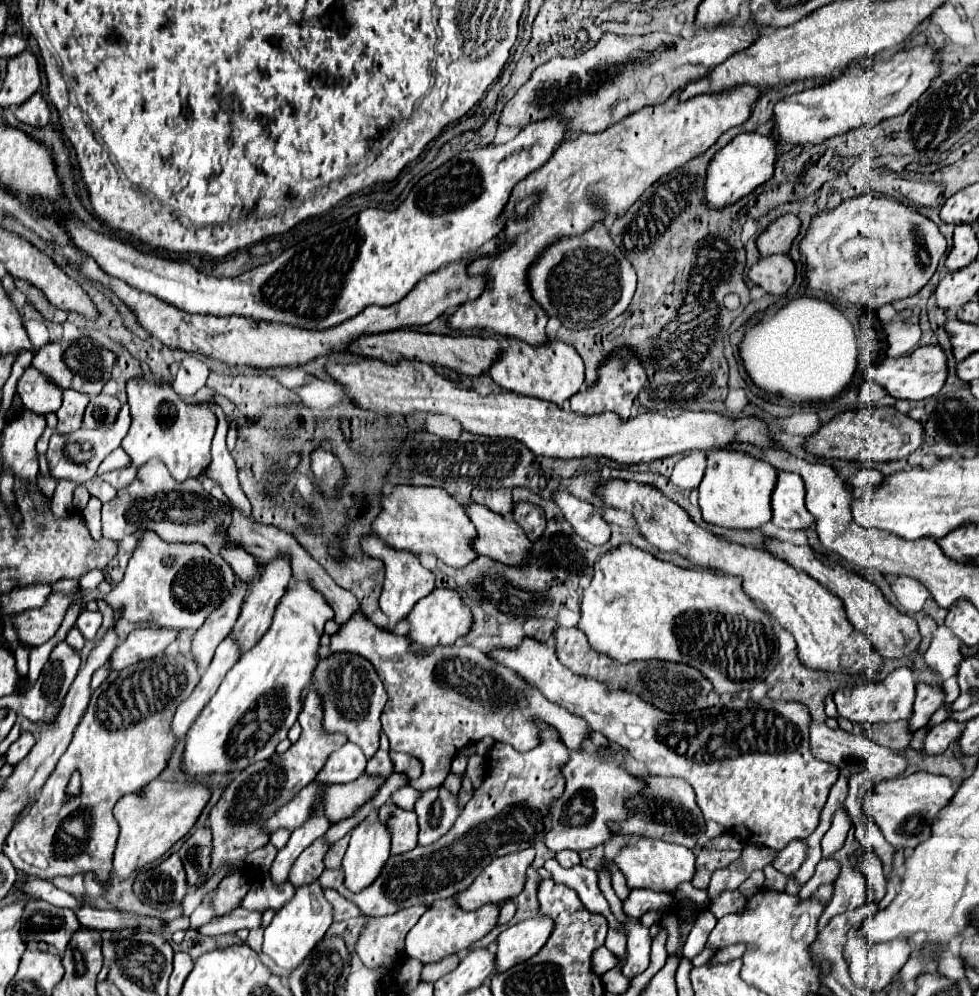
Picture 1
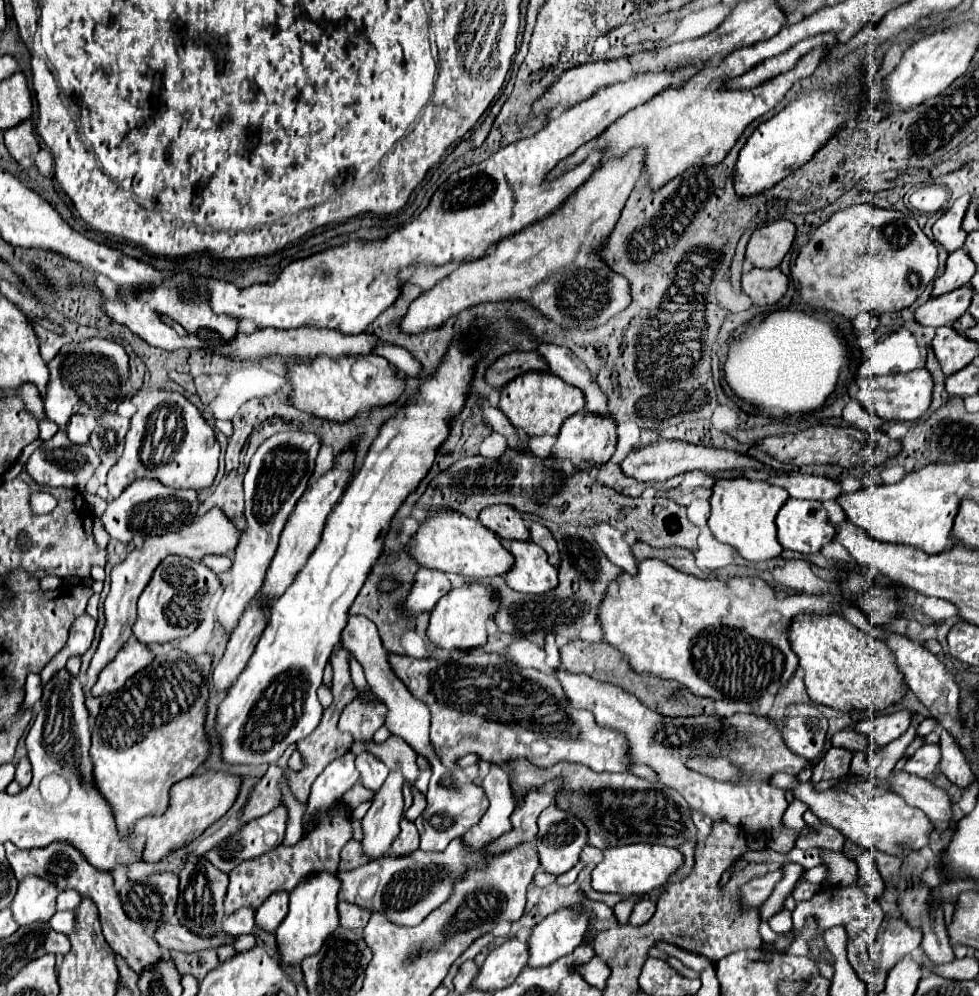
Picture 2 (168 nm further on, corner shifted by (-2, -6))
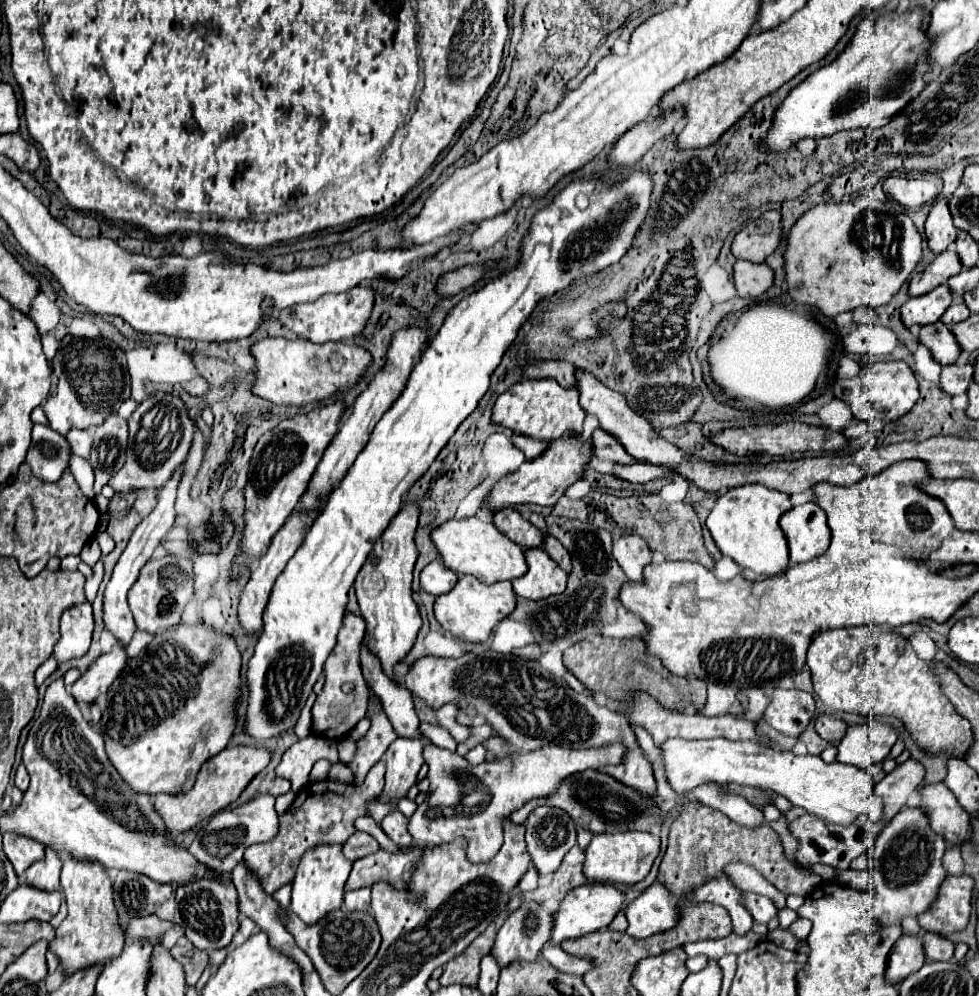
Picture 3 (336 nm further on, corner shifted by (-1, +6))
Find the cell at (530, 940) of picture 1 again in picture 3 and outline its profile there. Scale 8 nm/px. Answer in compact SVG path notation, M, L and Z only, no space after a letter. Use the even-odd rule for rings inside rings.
M588 883L582 887L572 889L562 901L560 907L554 915L552 921L552 933L550 933L550 941L552 945L560 945L566 939L576 939L582 937L586 933L592 933L596 929L604 929L610 925L612 917L624 907L624 893L620 893L616 887L612 885L600 885L600 883Z

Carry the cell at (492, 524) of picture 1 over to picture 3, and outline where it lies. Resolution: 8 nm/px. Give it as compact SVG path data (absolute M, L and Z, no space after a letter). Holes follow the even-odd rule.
M524 549L524 557L528 563L528 571L524 577L518 577L516 581L512 581L516 595L526 597L526 599L544 599L548 595L556 595L566 589L568 575L564 573L564 569L556 565L556 561L552 561L552 557L548 557L548 553L544 553L542 549Z

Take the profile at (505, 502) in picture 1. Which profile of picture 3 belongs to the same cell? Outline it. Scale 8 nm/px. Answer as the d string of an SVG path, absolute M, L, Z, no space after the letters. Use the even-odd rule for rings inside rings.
M500 509L500 513L492 515L492 523L498 531L510 537L514 543L522 547L538 547L544 541L544 533L536 529L530 521L526 521L516 509Z

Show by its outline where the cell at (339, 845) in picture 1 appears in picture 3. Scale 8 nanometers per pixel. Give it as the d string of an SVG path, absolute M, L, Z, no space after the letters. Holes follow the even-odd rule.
M356 831L344 845L342 845L342 851L344 851L344 857L348 857L350 861L356 861L360 857L366 857L366 855L372 855L376 853L380 847L376 843L374 837L370 837L368 833L364 831Z

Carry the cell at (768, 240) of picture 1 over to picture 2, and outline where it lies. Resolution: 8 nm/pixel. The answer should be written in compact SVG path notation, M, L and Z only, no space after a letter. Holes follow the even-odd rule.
M779 219L765 227L759 227L753 231L747 243L745 261L759 269L773 269L789 253L793 239L795 225L787 219Z

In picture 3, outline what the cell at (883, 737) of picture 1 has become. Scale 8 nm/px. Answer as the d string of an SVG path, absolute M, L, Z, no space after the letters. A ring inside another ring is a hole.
M820 715L816 719L816 731L818 731L818 735L822 739L830 741L830 743L832 741L842 741L846 729L848 729L848 723L842 721L842 719L838 719L838 717L834 717L834 715Z

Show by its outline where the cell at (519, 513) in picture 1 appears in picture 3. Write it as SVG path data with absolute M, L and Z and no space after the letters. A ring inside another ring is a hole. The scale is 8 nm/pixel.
M546 535L544 537L544 545L542 545L544 549L546 549L546 553L566 571L566 573L570 573L570 569L572 569L572 563L570 563L570 555L568 555L568 551L562 547L562 543L556 539L556 537L552 537L552 535Z

